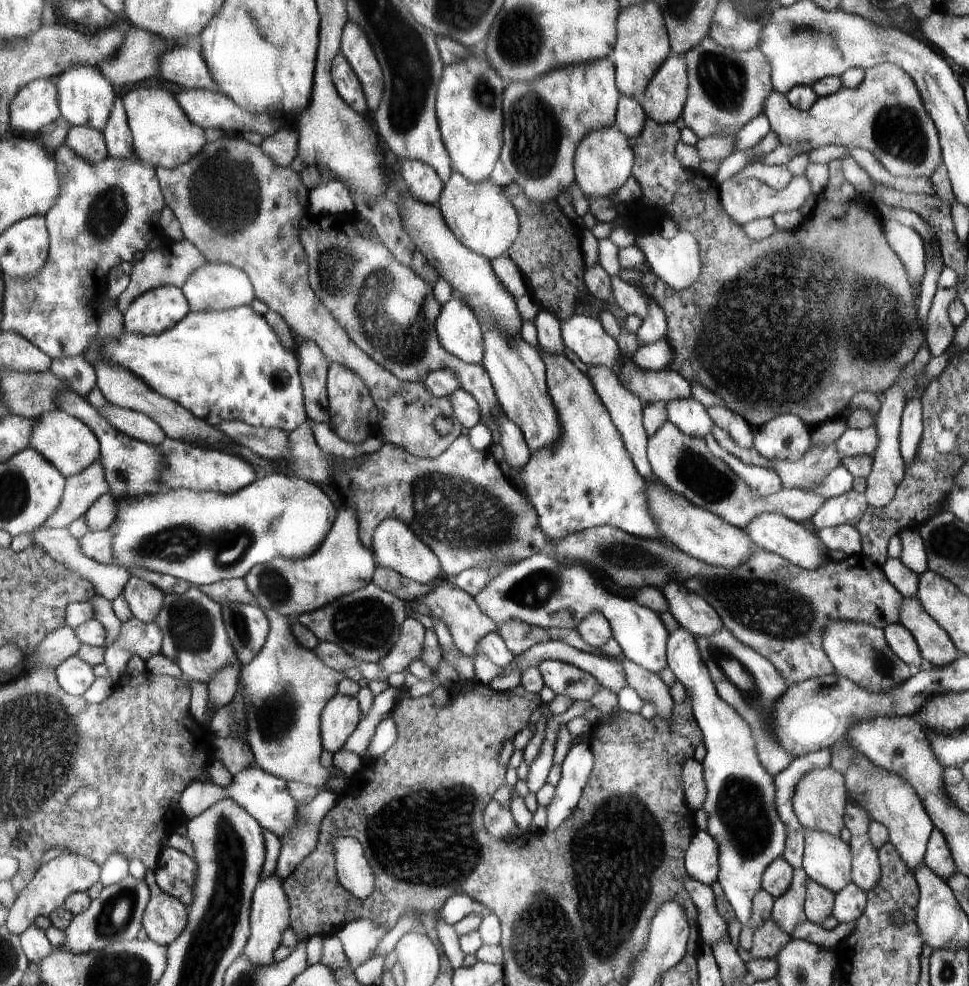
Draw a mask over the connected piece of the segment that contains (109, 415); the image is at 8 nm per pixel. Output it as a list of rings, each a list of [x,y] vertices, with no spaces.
[[[112,404],[101,411],[107,419],[110,419],[110,422],[114,423],[114,426],[150,445],[160,447],[169,437],[165,428],[159,422],[140,411],[125,409]]]

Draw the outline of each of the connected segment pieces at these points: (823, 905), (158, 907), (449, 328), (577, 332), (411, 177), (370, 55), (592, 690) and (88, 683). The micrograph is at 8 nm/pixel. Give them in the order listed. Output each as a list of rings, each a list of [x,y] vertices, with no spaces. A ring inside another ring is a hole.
[[[810,878],[805,885],[807,895],[804,910],[807,920],[820,926],[825,918],[833,914],[833,902],[836,900],[836,894]]]
[[[157,874],[148,876],[152,900],[144,917],[144,926],[153,941],[170,946],[189,928],[190,908],[182,899],[168,894],[159,885]]]
[[[454,293],[448,304],[441,306],[441,314],[436,322],[437,337],[442,346],[462,362],[481,365],[484,361],[484,331],[472,308],[458,294]]]
[[[571,315],[568,321],[561,322],[561,335],[564,344],[588,367],[611,367],[616,362],[618,346],[615,338],[608,335],[599,319],[589,315]]]
[[[407,160],[402,166],[401,174],[407,192],[415,199],[432,206],[441,200],[442,178],[428,163]]]
[[[348,21],[341,36],[340,53],[345,55],[357,77],[364,84],[368,108],[376,113],[384,94],[384,70],[368,35],[353,21]]]
[[[545,660],[538,666],[544,684],[555,695],[564,695],[572,700],[590,700],[599,691],[600,683],[578,667],[559,660]]]
[[[80,655],[63,662],[57,668],[57,675],[63,689],[79,697],[84,697],[97,679],[94,665],[84,661]]]

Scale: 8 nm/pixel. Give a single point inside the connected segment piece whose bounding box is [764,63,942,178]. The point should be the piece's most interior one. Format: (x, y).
(885, 114)

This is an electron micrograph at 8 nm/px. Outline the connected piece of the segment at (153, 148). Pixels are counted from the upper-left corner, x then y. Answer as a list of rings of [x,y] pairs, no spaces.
[[[136,88],[124,94],[140,161],[158,167],[178,168],[202,154],[209,144],[206,128],[194,122],[177,94],[164,88]]]

